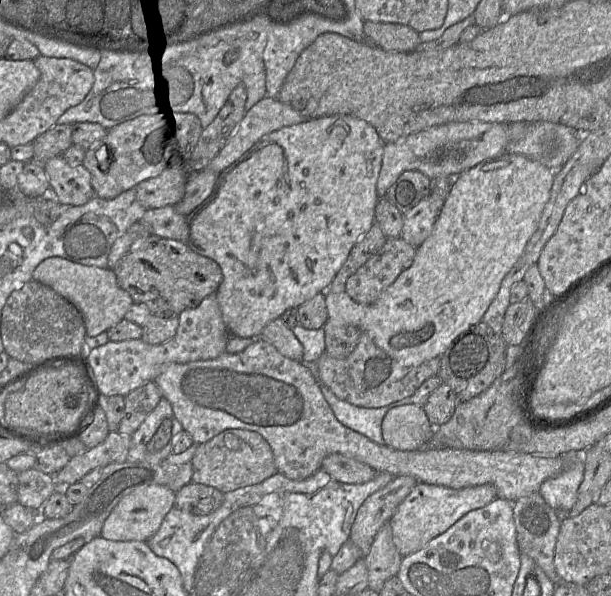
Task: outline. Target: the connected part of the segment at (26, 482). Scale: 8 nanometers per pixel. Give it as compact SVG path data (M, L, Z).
M34 468L18 473L18 504L40 512L49 497L56 490L51 475Z

